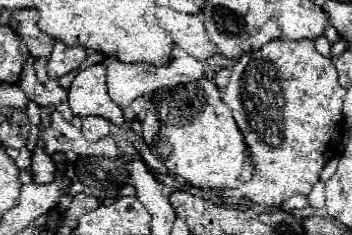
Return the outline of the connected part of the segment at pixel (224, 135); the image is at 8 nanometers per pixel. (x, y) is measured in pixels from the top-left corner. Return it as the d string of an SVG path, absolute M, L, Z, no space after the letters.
M207 78L159 90L149 96L145 118L141 120L141 140L151 152L159 156L169 172L201 190L237 188L247 182L253 172L243 134L231 116L231 108L219 94L219 88Z

